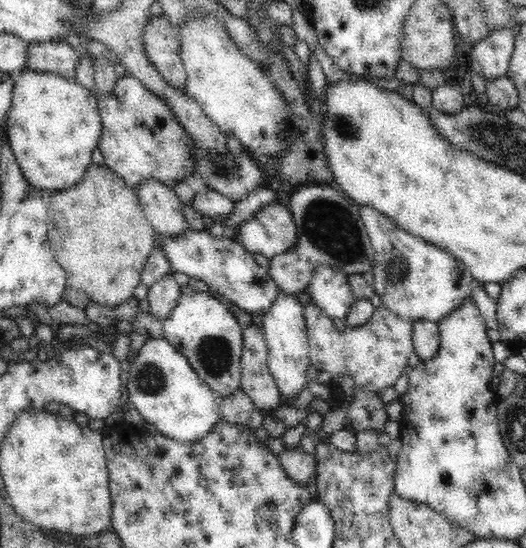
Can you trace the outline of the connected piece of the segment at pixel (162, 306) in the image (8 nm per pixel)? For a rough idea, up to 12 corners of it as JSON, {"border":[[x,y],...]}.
{"border":[[172,275],[151,284],[148,312],[168,318],[180,298]]}

